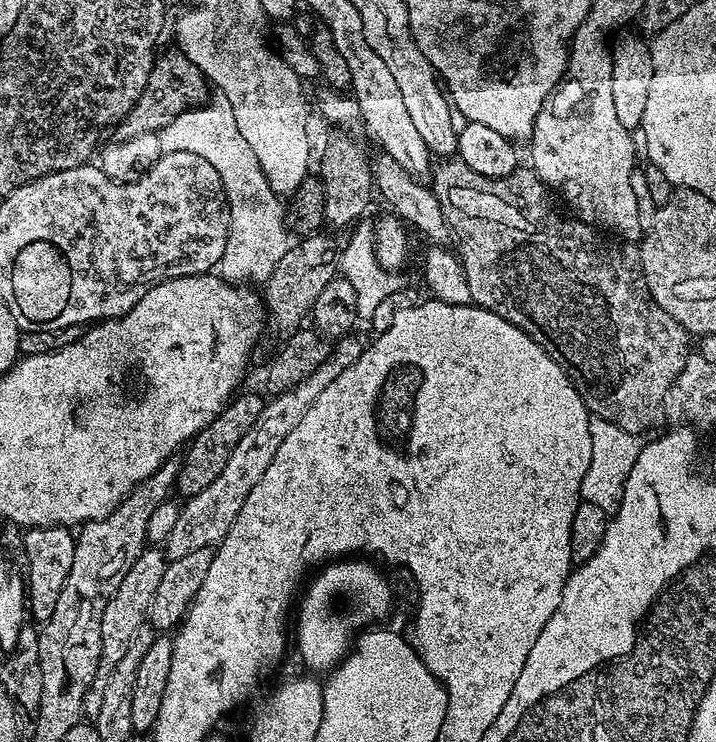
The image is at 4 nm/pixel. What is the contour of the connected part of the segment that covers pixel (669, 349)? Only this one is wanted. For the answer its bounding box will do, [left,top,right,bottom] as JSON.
[430,158,690,434]

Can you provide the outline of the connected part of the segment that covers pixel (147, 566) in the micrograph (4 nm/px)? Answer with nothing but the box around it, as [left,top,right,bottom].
[84,547,168,718]

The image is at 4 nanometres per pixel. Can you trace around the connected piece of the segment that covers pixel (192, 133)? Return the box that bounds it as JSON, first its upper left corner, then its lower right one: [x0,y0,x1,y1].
[158,98,286,282]

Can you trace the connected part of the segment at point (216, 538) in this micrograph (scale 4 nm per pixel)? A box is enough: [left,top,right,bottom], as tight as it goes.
[162,334,365,560]

